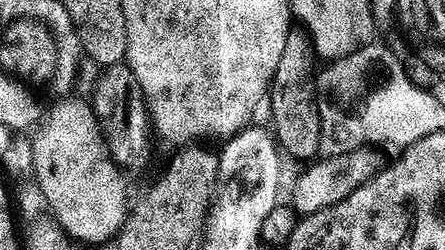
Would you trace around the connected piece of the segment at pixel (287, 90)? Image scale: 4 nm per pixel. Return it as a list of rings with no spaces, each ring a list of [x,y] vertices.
[[[300,25],[290,26],[279,65],[273,74],[273,82],[269,84],[267,107],[269,103],[269,115],[273,118],[271,131],[278,148],[286,156],[294,155],[297,159],[305,159],[304,161],[312,160],[319,152],[319,113],[315,82],[315,68],[318,63],[309,32]]]

